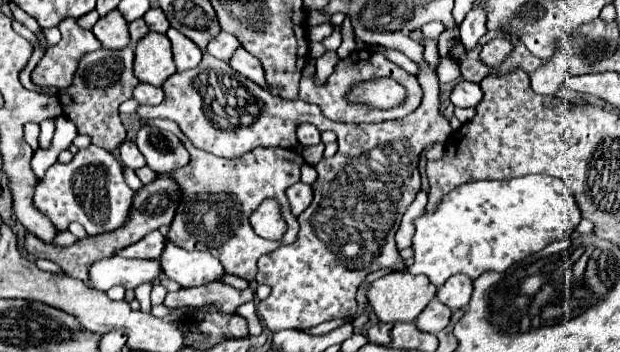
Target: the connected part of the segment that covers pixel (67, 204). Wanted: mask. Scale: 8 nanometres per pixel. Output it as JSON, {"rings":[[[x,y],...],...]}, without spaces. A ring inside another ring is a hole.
{"rings":[[[88,146],[86,150],[78,150],[68,164],[56,162],[48,168],[36,186],[34,206],[46,214],[54,226],[70,226],[72,220],[82,224],[90,236],[114,232],[128,222],[132,200],[136,198],[136,192],[124,182],[122,170],[122,164],[102,148]]]}

